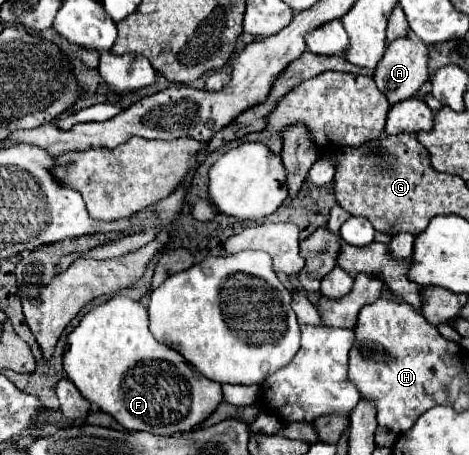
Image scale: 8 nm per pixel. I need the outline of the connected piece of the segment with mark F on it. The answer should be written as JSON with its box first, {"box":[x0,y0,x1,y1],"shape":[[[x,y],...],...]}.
{"box":[62,295,222,435],"shape":[[[116,295],[110,301],[92,307],[82,317],[78,327],[66,339],[62,365],[66,377],[76,385],[80,395],[112,415],[128,431],[148,431],[158,435],[192,431],[192,427],[198,427],[222,403],[220,383],[198,375],[178,351],[158,343],[148,329],[146,307],[124,295]]]}

